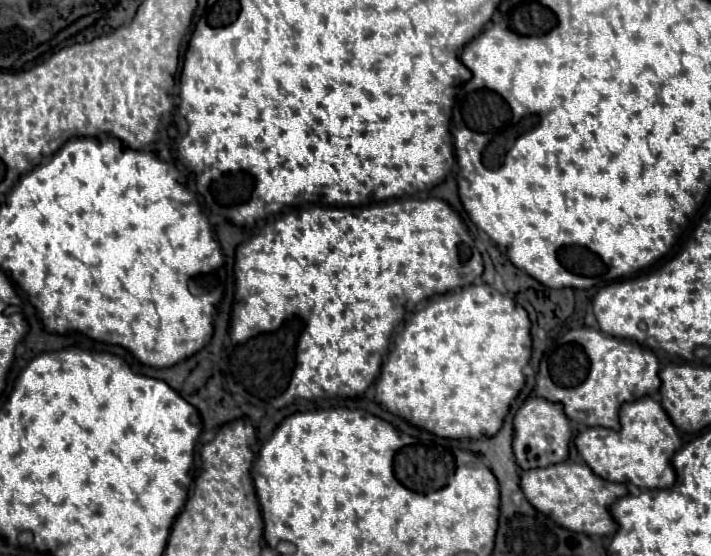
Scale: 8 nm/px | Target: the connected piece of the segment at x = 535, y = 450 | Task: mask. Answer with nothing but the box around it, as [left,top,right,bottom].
[514,396,572,470]

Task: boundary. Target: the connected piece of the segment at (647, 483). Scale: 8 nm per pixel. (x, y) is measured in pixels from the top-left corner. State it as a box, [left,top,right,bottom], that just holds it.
[576,396,680,488]

